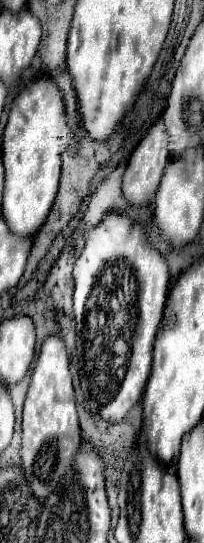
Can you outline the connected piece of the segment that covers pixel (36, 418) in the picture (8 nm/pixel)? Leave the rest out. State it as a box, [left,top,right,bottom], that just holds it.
[22,335,80,499]

